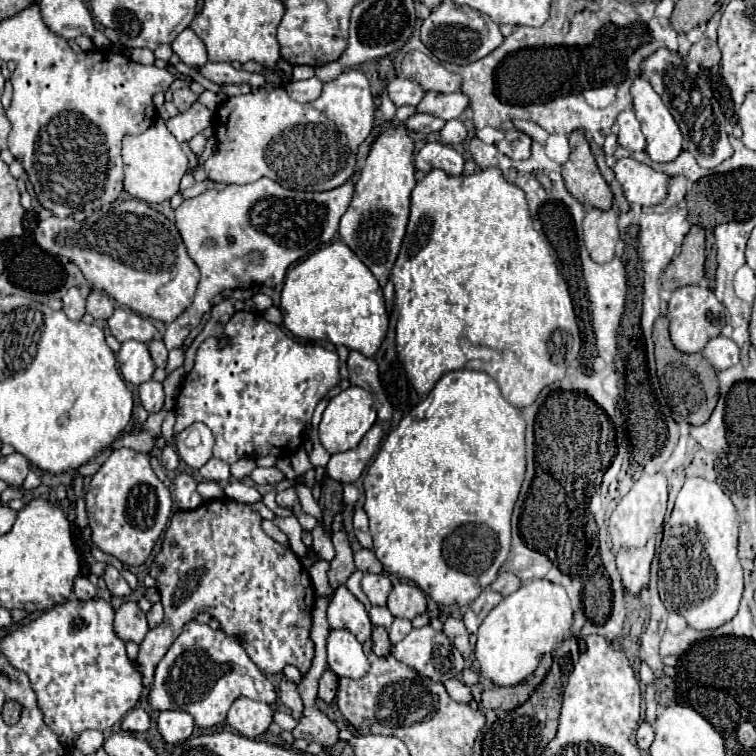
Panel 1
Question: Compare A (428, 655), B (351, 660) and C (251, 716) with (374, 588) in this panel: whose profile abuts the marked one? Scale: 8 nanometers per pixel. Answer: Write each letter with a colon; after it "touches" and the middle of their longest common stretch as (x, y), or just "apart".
A: apart
B: apart
C: apart

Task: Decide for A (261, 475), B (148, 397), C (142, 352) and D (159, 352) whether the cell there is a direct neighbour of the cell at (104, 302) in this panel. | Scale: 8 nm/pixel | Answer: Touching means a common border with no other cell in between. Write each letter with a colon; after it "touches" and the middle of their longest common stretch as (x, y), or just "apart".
A: apart
B: apart
C: apart
D: apart

